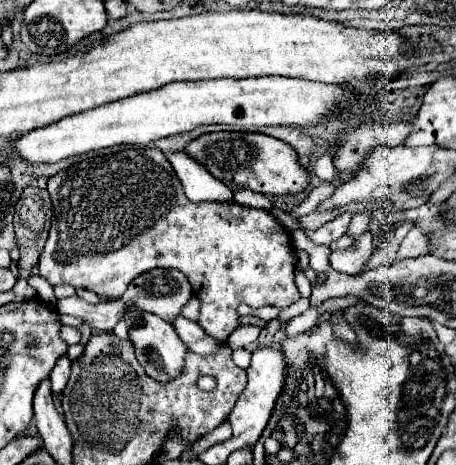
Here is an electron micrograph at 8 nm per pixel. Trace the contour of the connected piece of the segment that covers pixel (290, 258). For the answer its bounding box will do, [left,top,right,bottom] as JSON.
[39,147,301,341]

